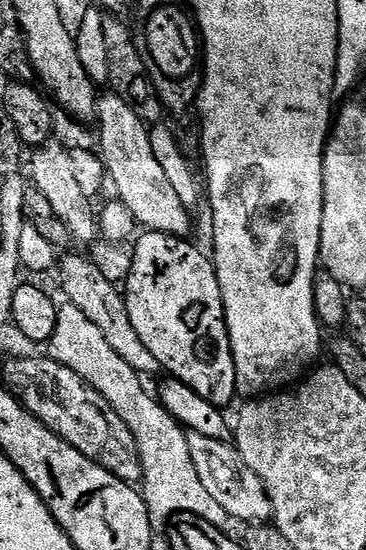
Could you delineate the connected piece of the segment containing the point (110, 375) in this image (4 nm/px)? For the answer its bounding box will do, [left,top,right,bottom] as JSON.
[47,302,210,530]

